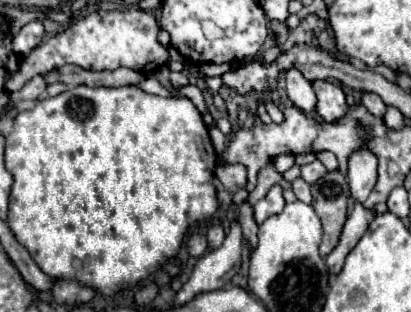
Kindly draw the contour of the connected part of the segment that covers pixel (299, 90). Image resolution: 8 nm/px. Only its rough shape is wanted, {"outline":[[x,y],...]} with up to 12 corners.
{"outline":[[294,68],[284,74],[288,98],[306,114],[316,112],[312,84]]}

